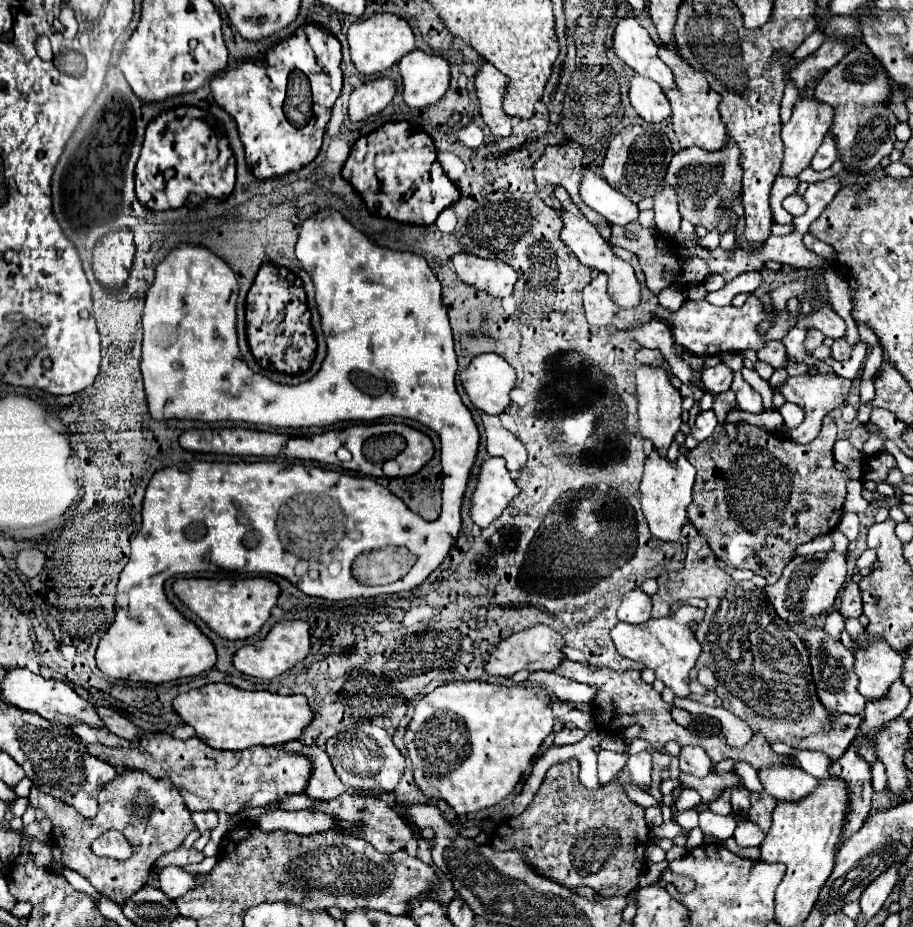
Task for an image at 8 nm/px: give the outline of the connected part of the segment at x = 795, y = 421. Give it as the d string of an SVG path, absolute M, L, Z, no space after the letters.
M785 404L779 412L783 414L783 418L785 418L785 426L787 426L787 430L781 430L781 436L779 436L779 438L789 438L789 430L797 428L797 426L803 422L805 412L803 412L797 404Z

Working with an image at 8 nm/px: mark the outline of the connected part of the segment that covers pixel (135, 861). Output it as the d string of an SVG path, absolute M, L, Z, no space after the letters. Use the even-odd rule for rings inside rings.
M125 770L117 774L111 784L103 786L103 794L99 796L99 812L91 820L79 816L75 808L63 804L61 800L55 800L53 796L47 796L35 786L31 788L29 802L35 808L43 808L51 818L51 840L61 848L63 864L85 876L97 888L97 892L109 896L119 906L147 884L147 876L155 860L161 854L179 848L187 834L195 828L189 808L183 804L183 798L179 796L179 790L171 784L171 780L159 780L139 770ZM111 828L119 830L133 846L129 860L121 862L113 858L99 858L91 852L91 842Z

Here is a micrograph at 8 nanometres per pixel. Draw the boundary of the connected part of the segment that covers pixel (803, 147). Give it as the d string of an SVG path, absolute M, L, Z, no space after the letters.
M803 98L795 104L793 108L793 116L787 124L783 124L781 130L781 138L783 138L783 146L785 146L785 156L783 156L783 164L779 170L779 176L799 176L813 160L817 148L821 146L823 138L827 136L829 128L831 128L831 106L821 104L813 98Z

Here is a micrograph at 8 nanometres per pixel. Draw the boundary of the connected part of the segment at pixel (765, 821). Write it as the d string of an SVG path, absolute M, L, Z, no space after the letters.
M753 792L751 794L751 808L747 812L747 818L753 824L757 824L763 832L767 832L769 826L771 826L771 812L773 812L775 806L777 806L777 800L773 796L769 796L765 792L761 792L761 794Z

